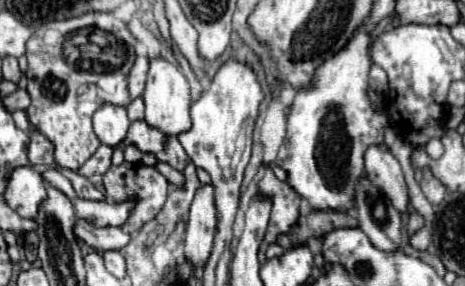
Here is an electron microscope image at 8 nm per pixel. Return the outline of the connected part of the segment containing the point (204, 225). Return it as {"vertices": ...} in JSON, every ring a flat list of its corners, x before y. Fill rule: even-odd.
{"vertices":[[204,184,190,206,186,248,184,256,194,266,204,266,212,252,212,238,216,228,216,206,214,206,214,186]]}

